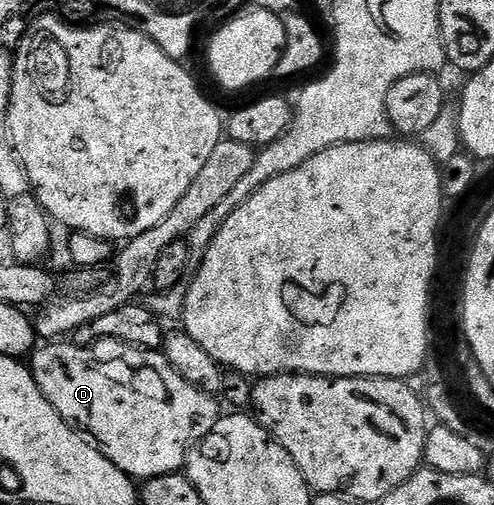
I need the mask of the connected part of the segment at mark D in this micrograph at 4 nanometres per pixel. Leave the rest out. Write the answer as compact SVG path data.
M56 340L51 344L44 344L44 347L42 346L43 345L33 349L30 355L30 369L34 380L38 384L38 388L42 392L42 396L46 396L46 400L50 400L50 404L58 412L58 416L62 416L62 420L66 420L69 426L75 428L77 431L86 432L87 437L91 439L95 445L99 446L101 452L103 452L114 465L118 468L122 468L122 472L126 472L133 480L143 480L153 478L154 476L166 476L167 474L177 473L177 471L185 465L189 447L192 446L198 434L196 429L198 429L199 426L204 426L202 428L211 427L218 418L218 413L216 413L217 399L213 397L213 395L207 394L206 391L200 389L199 386L187 382L186 379L169 364L163 353L154 350L141 350L138 346L127 346L124 342L113 342L111 340L101 340L90 347L73 346L71 341L68 340Z

